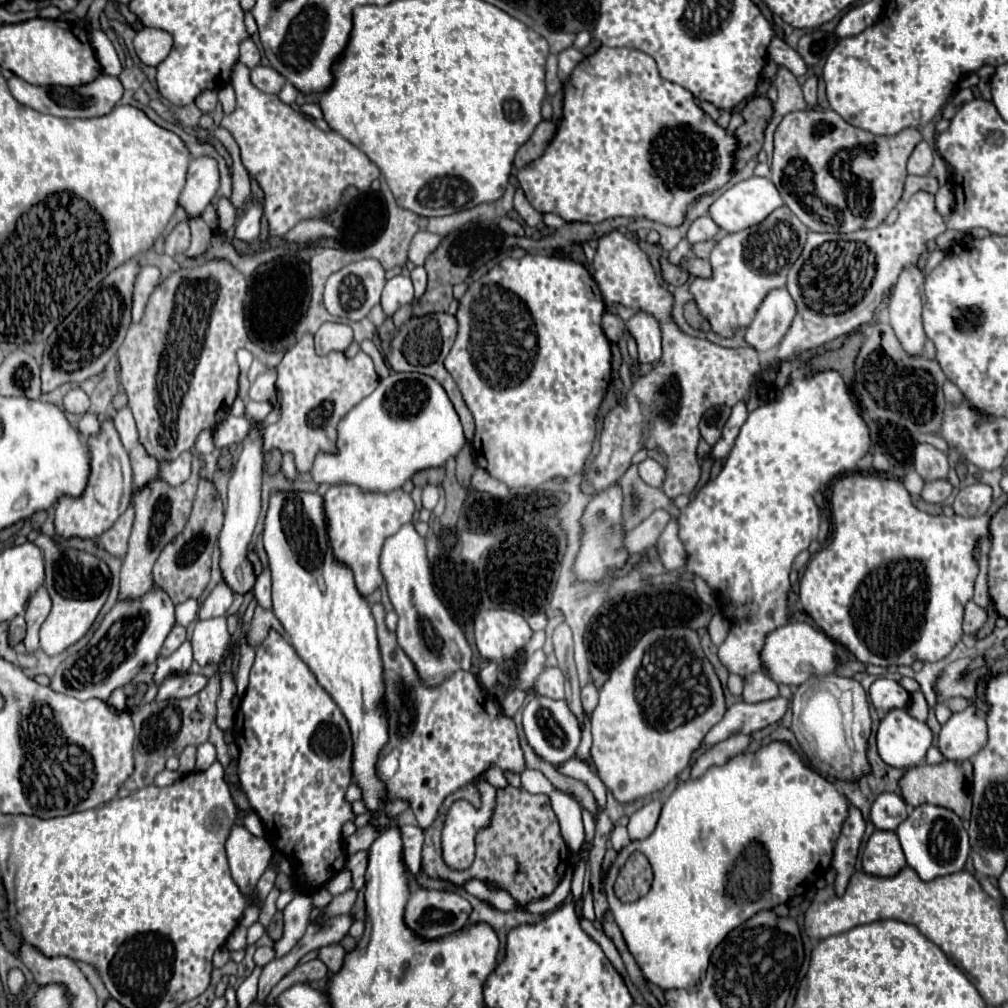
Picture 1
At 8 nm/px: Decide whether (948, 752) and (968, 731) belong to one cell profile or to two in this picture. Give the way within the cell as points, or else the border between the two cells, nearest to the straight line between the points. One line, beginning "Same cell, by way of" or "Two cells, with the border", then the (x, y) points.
Same cell, by way of (958, 741)

